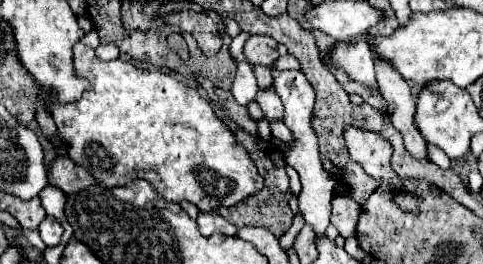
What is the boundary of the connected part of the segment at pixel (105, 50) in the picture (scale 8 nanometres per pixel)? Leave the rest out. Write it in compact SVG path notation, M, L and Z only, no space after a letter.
M101 44L99 48L95 48L95 52L97 52L97 56L101 58L101 60L113 60L113 58L119 58L121 56L121 50L113 44L113 46L109 46L109 44Z

